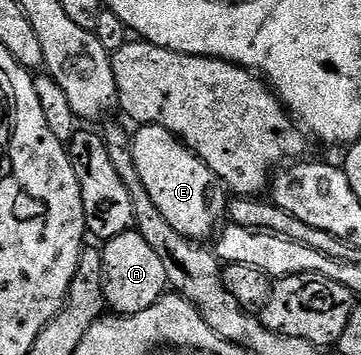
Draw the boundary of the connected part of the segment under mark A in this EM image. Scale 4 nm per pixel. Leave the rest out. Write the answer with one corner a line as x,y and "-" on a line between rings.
136,230
120,234
116,238
105,241
101,245
104,262
104,294
106,307
115,316
131,316
140,314
140,310
148,310
160,297
167,295
168,285
164,274
164,262
160,262
160,254
144,242
144,238

